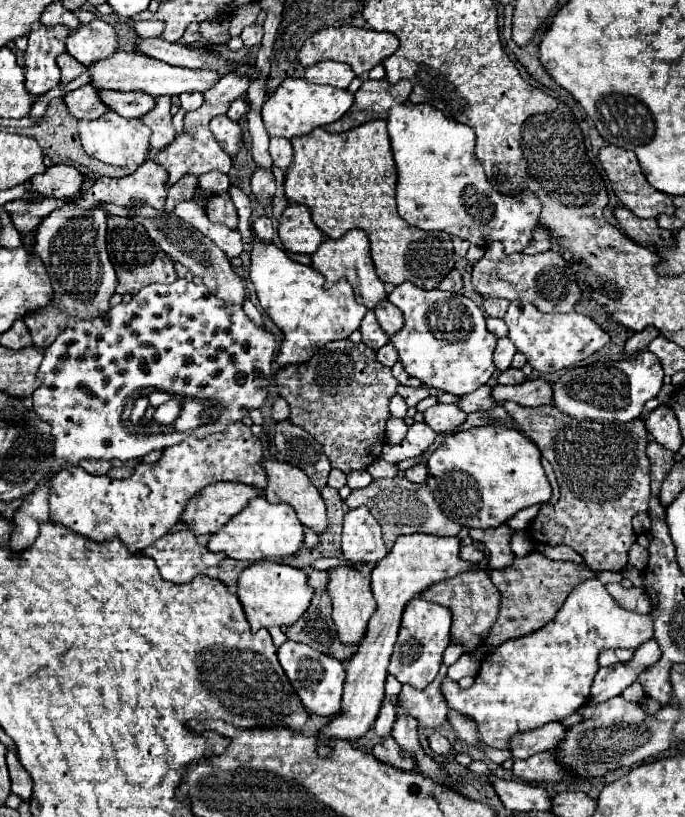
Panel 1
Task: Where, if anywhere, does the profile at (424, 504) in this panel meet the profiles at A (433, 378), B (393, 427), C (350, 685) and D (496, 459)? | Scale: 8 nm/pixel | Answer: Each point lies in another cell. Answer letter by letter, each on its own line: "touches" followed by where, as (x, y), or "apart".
A: apart
B: apart
C: touches (422, 533)
D: touches (439, 507)

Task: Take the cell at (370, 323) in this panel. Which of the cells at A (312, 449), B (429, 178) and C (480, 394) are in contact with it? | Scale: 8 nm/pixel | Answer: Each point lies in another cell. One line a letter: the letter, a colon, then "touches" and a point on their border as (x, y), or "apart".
A: apart
B: apart
C: apart

